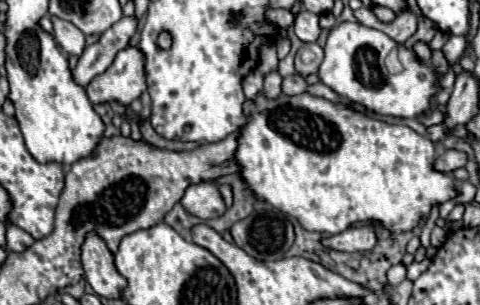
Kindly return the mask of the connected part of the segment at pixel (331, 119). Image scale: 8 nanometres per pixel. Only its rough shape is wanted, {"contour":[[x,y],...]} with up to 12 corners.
{"contour":[[312,94],[244,102],[258,200],[310,232],[414,228],[434,144]]}

